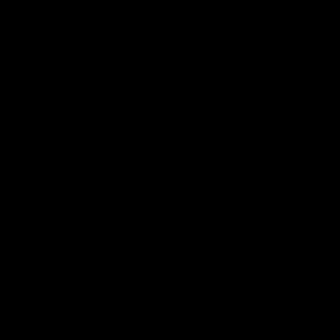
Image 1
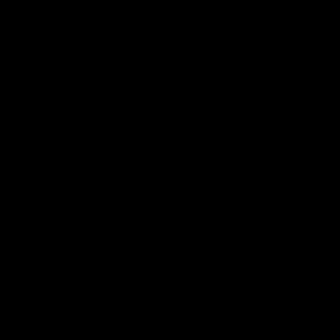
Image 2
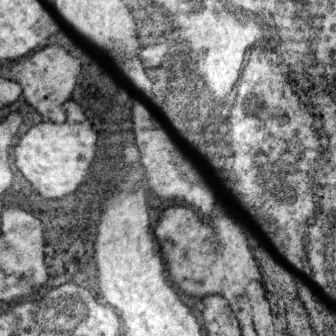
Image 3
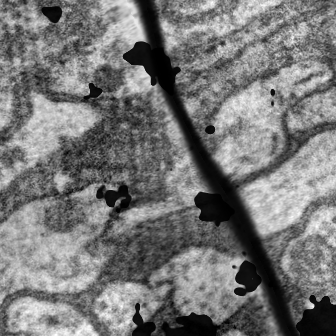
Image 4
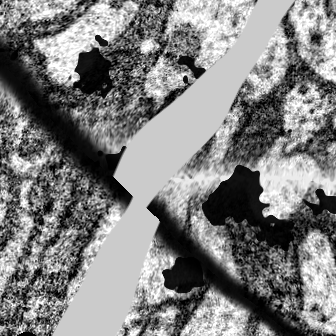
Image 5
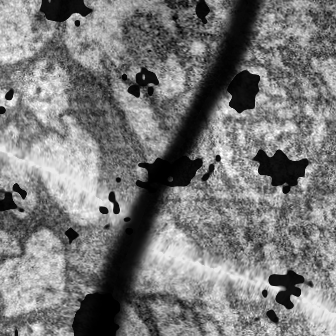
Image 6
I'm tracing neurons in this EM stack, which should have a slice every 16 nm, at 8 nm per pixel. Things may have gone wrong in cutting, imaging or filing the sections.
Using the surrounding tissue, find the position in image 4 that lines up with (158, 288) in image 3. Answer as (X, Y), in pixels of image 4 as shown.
(282, 173)

